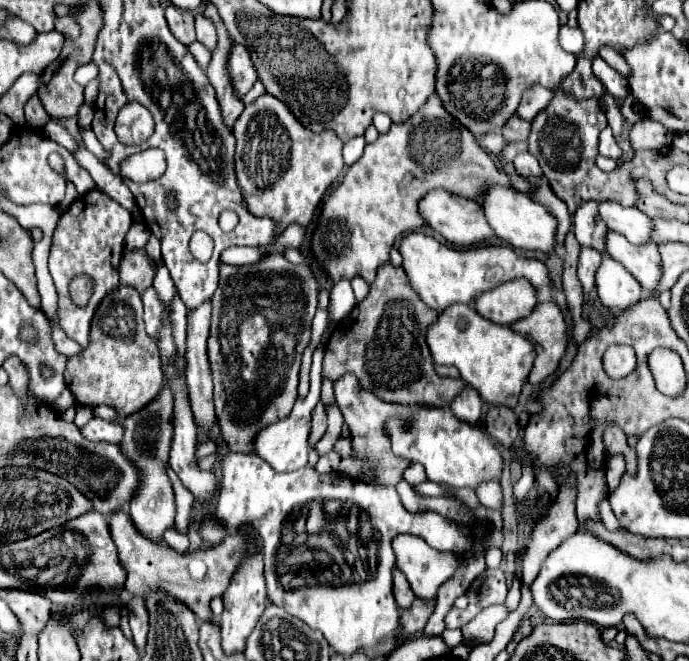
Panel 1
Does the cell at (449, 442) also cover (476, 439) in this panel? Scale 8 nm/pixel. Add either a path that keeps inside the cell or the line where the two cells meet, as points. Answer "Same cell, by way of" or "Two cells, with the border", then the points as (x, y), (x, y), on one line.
Same cell, by way of (454, 451)

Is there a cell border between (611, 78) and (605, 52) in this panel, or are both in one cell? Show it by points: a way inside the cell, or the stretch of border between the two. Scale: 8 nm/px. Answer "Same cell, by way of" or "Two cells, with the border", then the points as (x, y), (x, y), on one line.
Two cells, with the border (599, 55), (608, 63), (609, 66), (612, 67), (612, 69), (615, 69), (621, 75), (628, 78)

